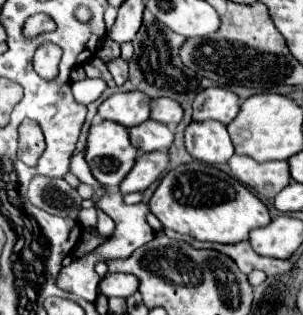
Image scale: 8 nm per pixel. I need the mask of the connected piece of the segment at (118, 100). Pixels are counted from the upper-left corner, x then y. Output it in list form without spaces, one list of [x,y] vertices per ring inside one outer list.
[[[141,91],[115,93],[99,105],[99,115],[127,129],[135,127],[149,119],[149,97]]]

